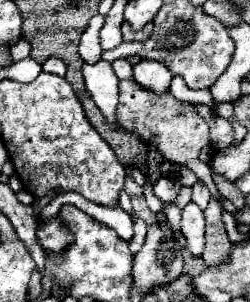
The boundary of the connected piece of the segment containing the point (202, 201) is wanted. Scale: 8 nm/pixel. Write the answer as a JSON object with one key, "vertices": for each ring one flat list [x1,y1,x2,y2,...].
{"vertices":[[197,182,193,186,193,198,191,198,191,202,195,202,201,210,205,210,207,204,209,204,209,200,211,200,211,194,209,194,207,186,203,182]]}

